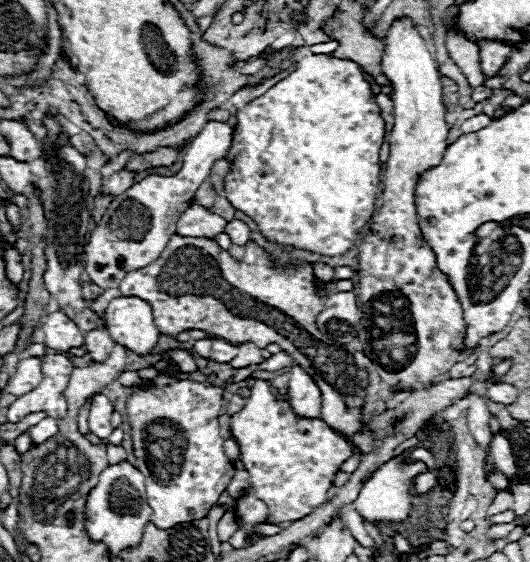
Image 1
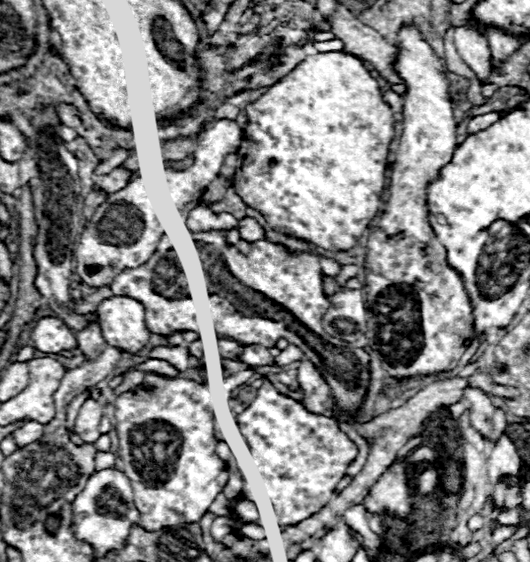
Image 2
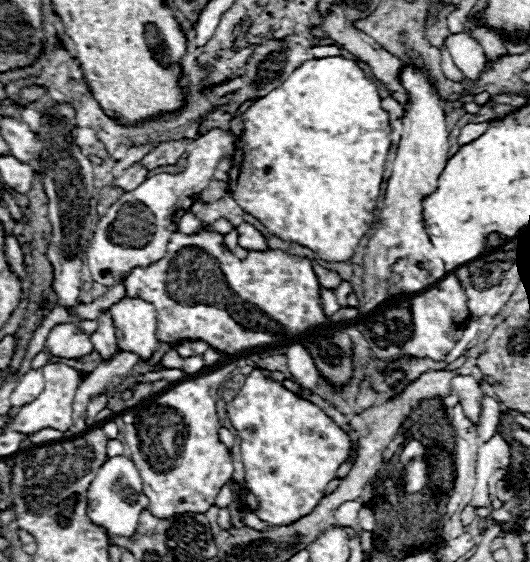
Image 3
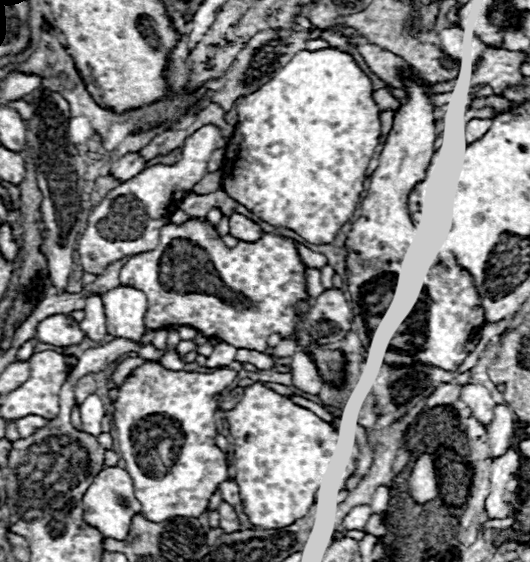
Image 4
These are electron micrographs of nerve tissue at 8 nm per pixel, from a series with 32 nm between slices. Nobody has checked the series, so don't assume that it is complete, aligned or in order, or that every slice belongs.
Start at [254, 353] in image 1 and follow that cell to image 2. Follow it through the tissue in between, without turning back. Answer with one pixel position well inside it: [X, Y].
[255, 354]

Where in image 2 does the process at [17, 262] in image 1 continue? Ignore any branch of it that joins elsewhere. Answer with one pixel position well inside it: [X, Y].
[0, 253]

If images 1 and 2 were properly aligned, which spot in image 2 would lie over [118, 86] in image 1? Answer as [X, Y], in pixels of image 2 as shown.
[108, 89]

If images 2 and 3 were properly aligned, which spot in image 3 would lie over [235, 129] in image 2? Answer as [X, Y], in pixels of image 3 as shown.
[228, 137]

